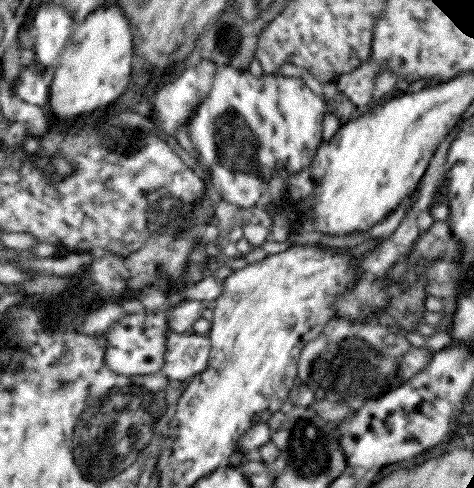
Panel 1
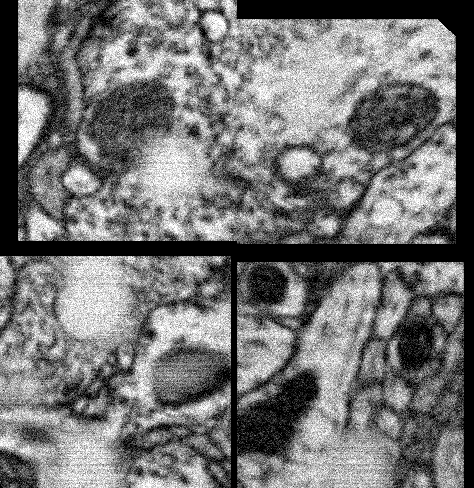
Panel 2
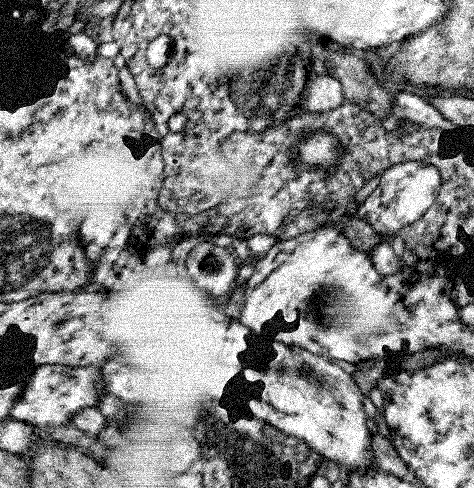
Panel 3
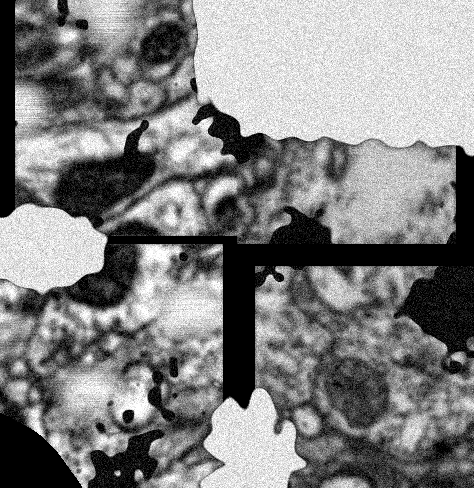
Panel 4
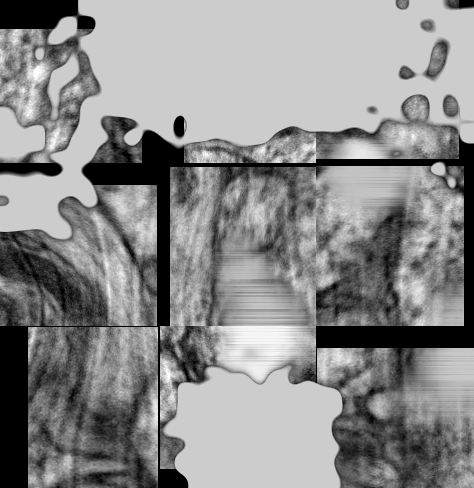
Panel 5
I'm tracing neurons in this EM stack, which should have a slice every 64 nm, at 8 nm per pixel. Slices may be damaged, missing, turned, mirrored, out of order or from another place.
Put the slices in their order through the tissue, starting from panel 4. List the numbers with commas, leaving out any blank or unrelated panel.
4, 2, 3, 5, 1

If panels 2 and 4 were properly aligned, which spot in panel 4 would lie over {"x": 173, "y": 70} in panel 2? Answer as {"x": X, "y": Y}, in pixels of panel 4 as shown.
{"x": 400, "y": 384}

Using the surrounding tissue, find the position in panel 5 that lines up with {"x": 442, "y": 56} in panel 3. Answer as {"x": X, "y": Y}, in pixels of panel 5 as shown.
{"x": 118, "y": 351}

